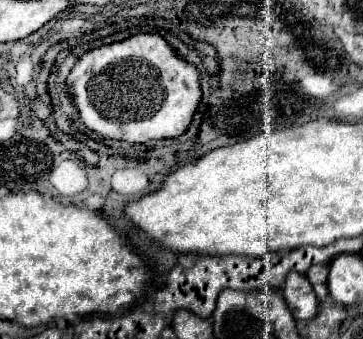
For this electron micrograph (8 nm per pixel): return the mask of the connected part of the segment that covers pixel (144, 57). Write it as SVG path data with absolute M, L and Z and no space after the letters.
M135 34L121 42L89 50L77 60L71 72L77 72L77 80L69 86L69 94L79 112L79 120L89 130L105 138L127 140L131 144L181 136L191 124L193 112L201 100L197 68L179 58L175 50L157 34Z

